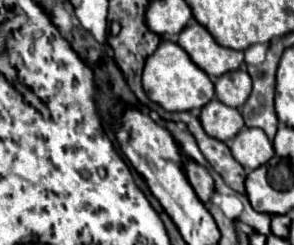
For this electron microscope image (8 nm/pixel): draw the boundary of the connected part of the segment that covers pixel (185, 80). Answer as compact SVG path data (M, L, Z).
M162 41L158 49L146 59L142 73L142 87L150 101L158 103L166 111L192 111L204 107L214 99L214 83L210 77L192 63L188 53L172 41Z

